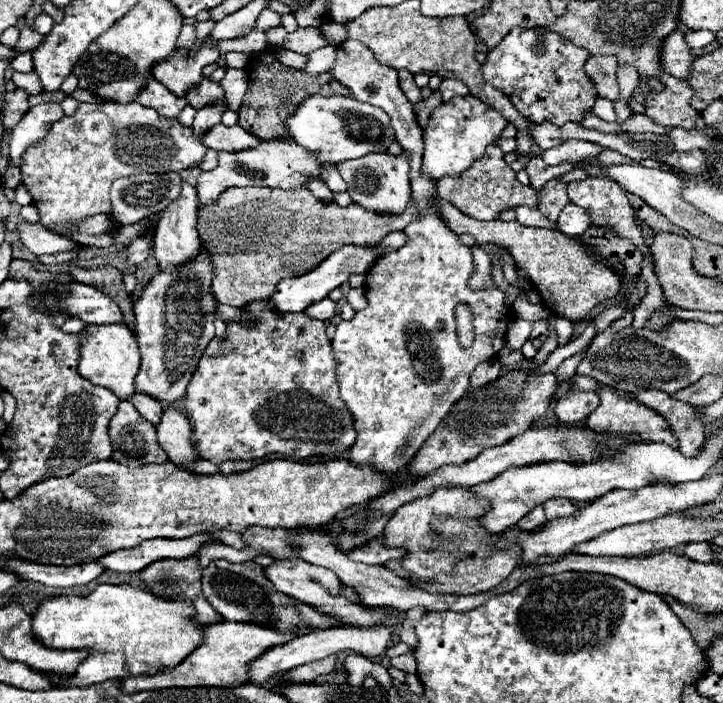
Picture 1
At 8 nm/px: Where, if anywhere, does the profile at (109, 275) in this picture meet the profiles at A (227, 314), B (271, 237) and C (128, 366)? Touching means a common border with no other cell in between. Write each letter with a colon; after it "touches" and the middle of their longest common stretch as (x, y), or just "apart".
A: apart
B: apart
C: touches (129, 327)

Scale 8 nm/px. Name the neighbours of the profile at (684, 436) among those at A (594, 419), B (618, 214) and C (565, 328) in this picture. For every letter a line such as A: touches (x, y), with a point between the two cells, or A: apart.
A: touches (661, 416)
B: apart
C: apart

